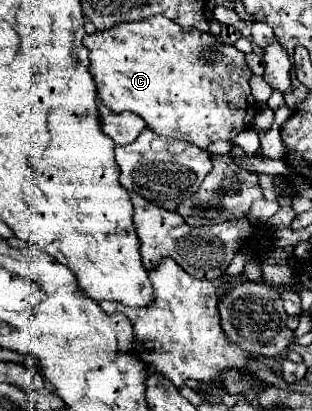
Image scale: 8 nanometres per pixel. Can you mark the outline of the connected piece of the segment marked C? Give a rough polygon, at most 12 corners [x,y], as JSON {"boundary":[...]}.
{"boundary":[[164,16],[84,36],[98,96],[206,150],[252,126],[244,54]]}

